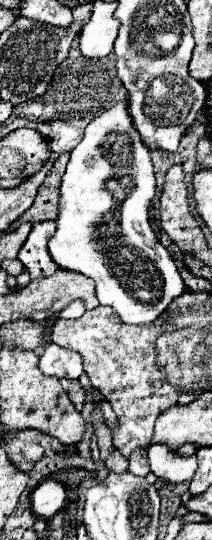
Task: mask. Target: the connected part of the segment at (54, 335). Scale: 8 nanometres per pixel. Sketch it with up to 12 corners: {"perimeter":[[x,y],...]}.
{"perimeter":[[107,306],[57,320],[51,342],[115,410],[125,458],[151,444],[179,388],[155,368],[155,332]]}

